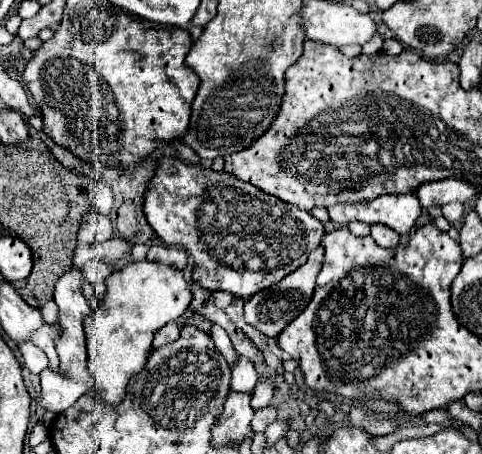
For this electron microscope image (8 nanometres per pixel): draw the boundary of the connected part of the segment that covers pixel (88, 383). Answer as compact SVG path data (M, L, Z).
M71 269L67 277L57 281L55 285L55 303L59 307L59 325L61 325L61 335L55 341L55 349L59 355L59 369L43 369L41 377L41 405L43 409L59 415L65 409L69 409L83 393L87 393L93 387L93 377L87 373L87 333L83 327L83 319L91 311L87 305L87 299L81 293L81 279L83 271L81 269Z

